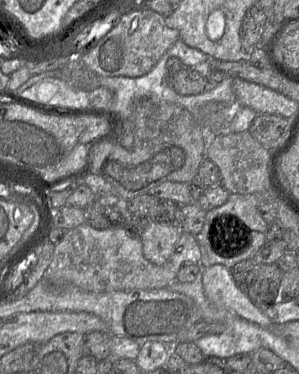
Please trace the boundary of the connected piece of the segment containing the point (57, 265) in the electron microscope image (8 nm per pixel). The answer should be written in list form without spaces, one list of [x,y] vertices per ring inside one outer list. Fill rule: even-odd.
[[[89,223],[66,231],[63,239],[55,244],[53,257],[44,278],[64,279],[90,292],[118,290],[155,290],[166,288],[177,280],[182,266],[200,264],[201,251],[196,236],[182,232],[170,259],[156,265],[143,254],[142,241],[124,227],[96,229]]]

